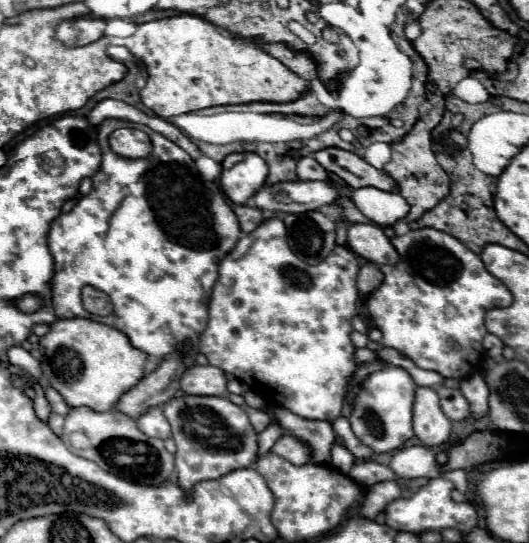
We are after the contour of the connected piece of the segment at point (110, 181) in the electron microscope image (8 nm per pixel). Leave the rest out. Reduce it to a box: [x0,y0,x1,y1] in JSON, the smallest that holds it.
[47,120,241,374]

